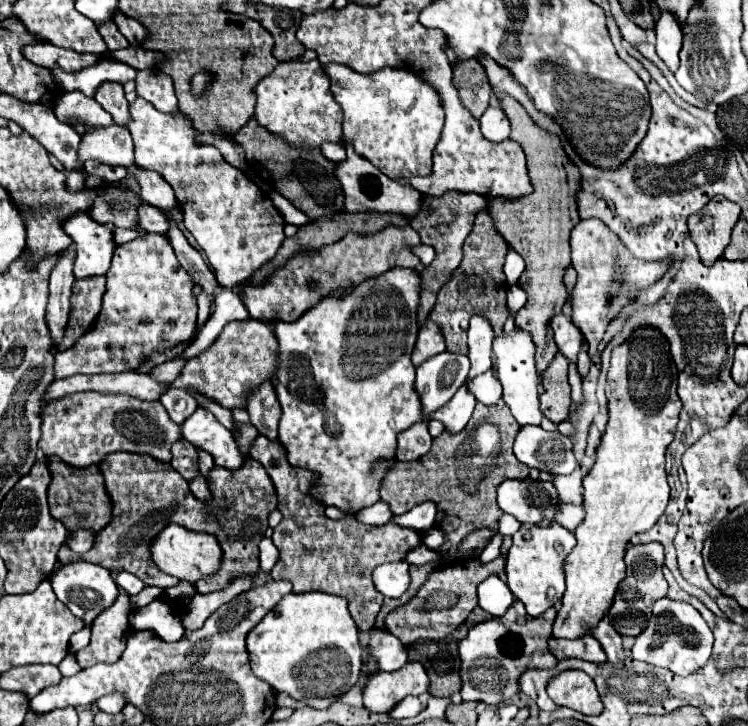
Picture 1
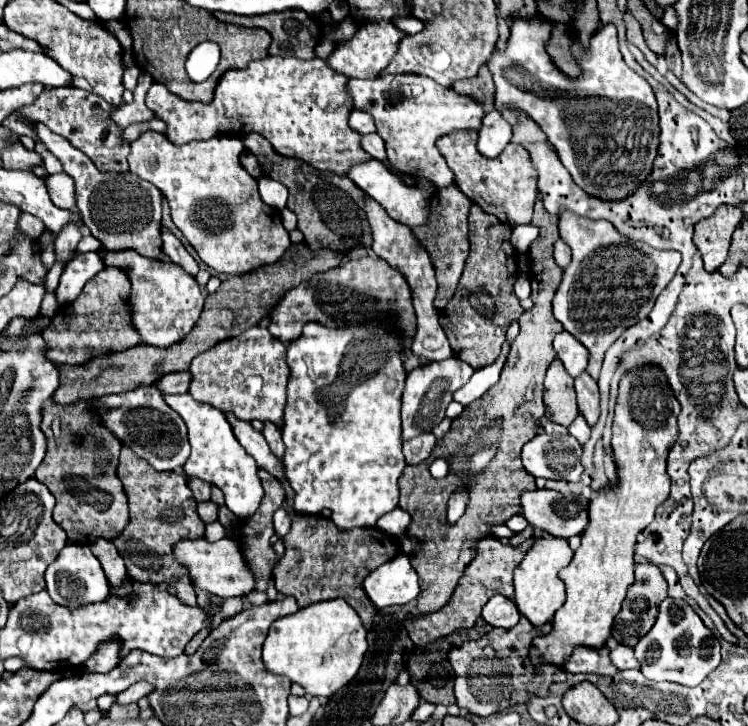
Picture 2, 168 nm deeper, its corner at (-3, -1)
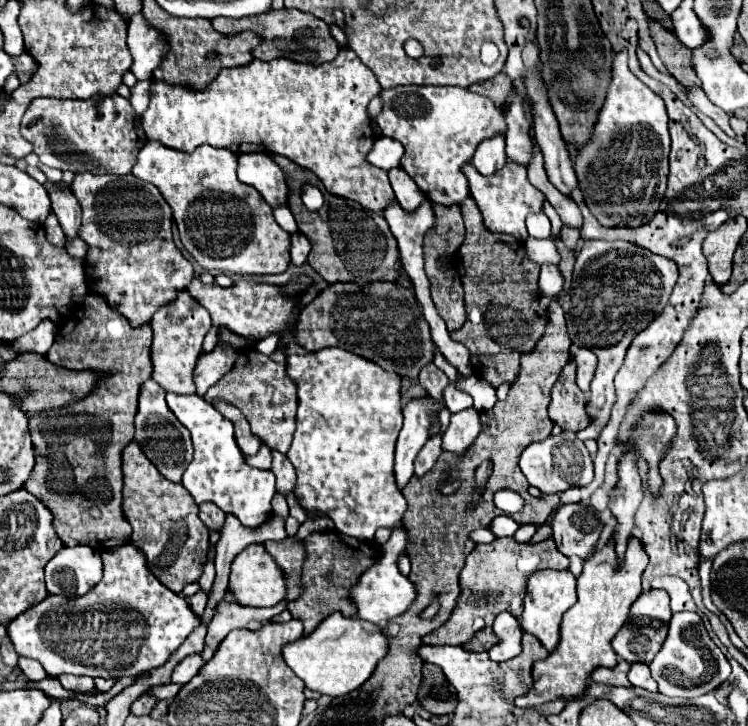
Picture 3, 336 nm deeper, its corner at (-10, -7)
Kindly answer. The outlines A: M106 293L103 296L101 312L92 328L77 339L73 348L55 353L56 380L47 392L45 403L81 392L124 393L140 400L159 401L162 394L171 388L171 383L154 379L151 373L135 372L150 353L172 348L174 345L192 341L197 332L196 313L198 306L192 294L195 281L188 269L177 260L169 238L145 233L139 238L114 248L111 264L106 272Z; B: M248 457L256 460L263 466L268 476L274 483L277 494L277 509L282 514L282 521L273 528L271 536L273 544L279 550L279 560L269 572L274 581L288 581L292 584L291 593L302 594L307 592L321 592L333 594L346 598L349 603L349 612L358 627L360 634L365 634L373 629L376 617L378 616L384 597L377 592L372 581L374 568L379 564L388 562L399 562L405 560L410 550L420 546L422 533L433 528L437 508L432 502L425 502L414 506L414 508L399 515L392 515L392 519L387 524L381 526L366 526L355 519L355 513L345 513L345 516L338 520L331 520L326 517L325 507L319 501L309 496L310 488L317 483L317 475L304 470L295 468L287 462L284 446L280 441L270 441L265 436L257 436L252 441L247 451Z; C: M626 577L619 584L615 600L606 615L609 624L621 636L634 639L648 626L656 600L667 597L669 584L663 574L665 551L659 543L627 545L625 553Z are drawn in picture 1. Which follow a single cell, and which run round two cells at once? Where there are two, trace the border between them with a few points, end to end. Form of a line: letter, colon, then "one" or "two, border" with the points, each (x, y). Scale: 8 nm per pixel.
A: two, border (134, 371), (75, 373), (56, 379)
B: two, border (390, 521), (402, 527), (411, 527), (421, 533)
C: one

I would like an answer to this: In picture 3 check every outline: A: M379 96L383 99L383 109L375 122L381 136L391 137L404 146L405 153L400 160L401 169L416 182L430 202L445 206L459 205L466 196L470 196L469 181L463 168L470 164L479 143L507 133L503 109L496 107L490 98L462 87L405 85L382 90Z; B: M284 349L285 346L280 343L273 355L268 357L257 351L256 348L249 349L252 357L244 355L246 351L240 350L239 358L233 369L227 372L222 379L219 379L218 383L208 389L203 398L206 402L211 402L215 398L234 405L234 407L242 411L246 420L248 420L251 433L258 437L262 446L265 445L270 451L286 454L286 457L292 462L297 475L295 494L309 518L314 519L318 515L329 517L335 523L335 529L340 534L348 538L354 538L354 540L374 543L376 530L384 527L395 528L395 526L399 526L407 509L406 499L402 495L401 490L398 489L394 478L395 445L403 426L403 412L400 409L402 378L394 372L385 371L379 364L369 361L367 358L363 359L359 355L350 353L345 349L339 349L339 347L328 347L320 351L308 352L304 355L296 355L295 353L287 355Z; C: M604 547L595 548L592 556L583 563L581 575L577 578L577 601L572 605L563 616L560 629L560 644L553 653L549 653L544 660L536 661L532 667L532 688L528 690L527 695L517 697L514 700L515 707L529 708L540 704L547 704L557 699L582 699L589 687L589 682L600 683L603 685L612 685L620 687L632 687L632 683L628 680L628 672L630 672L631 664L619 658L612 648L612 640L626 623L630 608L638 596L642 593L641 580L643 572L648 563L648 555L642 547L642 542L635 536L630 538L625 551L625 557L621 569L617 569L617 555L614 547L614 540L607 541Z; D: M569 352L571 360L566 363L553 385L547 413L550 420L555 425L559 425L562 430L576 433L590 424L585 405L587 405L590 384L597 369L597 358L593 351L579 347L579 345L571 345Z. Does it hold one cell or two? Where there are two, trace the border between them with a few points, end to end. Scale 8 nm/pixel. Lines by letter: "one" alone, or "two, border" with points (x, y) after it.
A: one
B: two, border (286, 354), (285, 373), (295, 385), (297, 399), (295, 427), (287, 453)
C: two, border (619, 658), (613, 667), (597, 667), (589, 676), (590, 680)
D: two, border (570, 360), (574, 362), (576, 367), (576, 384), (587, 395)

